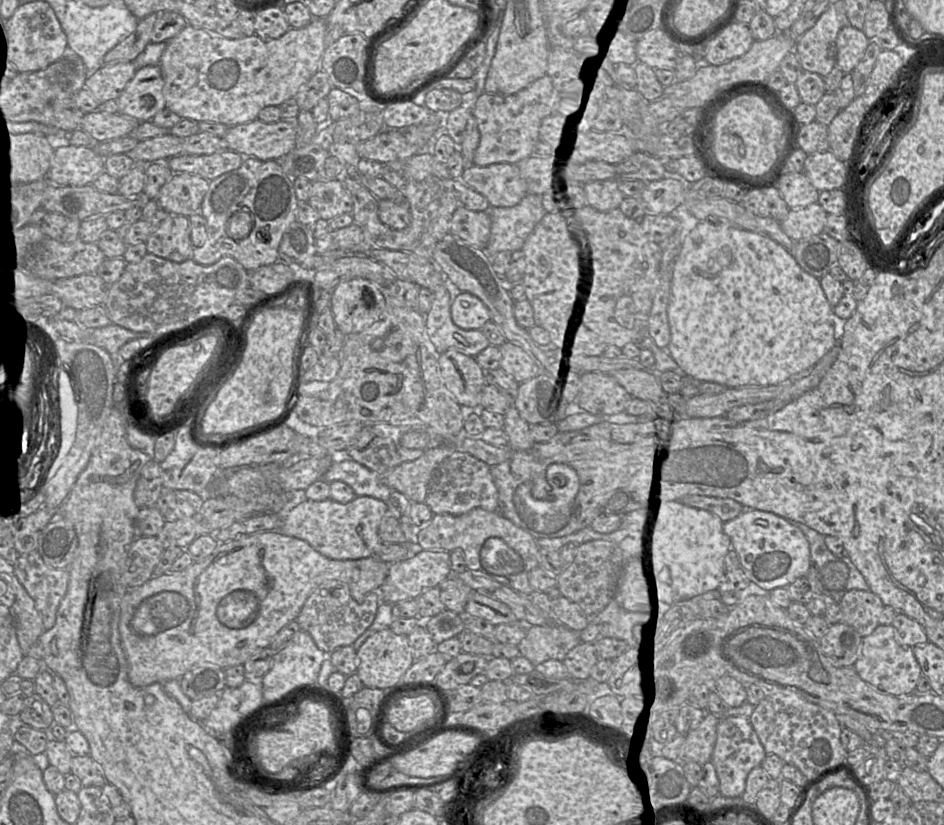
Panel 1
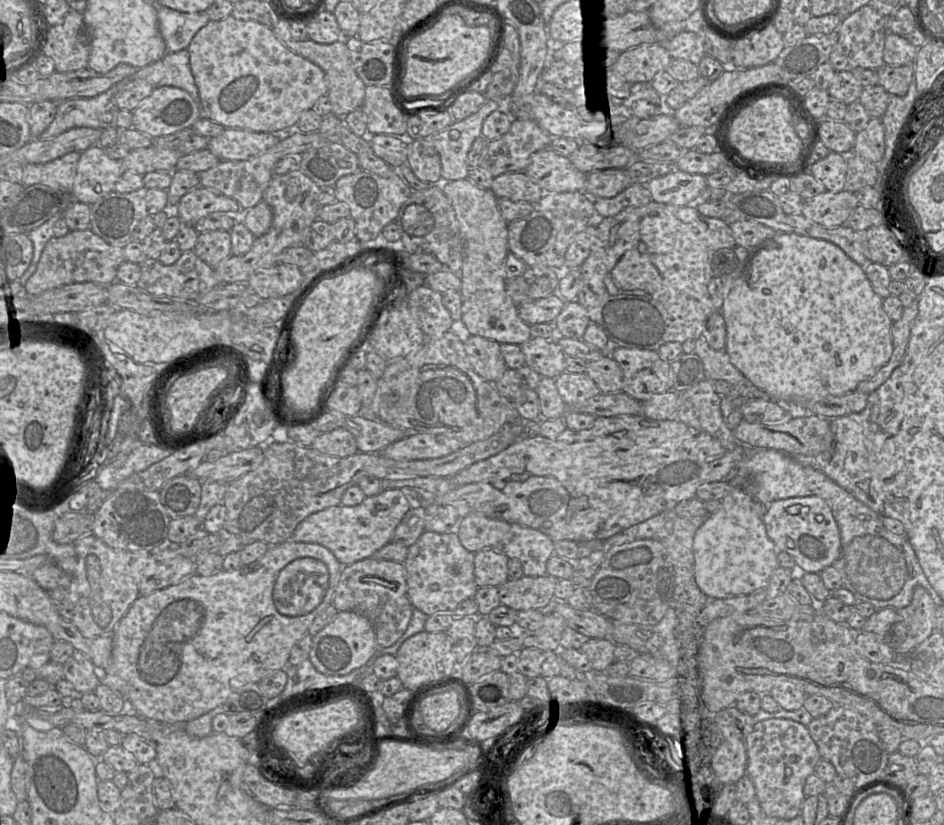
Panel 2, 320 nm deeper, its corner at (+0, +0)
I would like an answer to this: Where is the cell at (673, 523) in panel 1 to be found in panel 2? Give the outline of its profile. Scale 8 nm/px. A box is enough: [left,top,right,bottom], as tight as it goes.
[693,487,779,599]

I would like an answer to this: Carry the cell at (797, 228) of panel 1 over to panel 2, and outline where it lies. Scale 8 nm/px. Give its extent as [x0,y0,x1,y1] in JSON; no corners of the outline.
[802,190,859,228]

